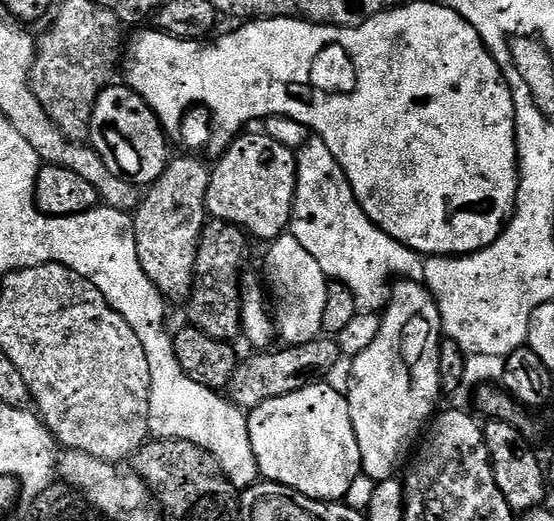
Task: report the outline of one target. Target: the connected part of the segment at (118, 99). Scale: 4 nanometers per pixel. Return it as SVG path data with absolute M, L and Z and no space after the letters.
M128 85L117 86L106 87L97 98L96 122L101 122L101 135L113 154L112 162L116 170L134 184L152 185L163 177L163 173L170 165L170 136L162 127L157 112L150 109L149 102L139 92Z

